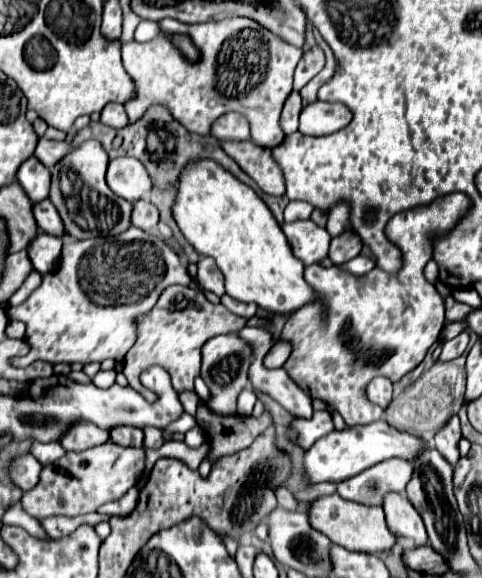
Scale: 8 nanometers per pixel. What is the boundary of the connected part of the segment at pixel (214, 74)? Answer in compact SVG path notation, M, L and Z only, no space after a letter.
M165 18L159 22L163 32L179 32L189 34L195 46L201 50L201 60L197 64L189 64L183 56L179 56L179 50L169 42L167 36L159 36L149 42L127 42L123 44L123 66L127 74L135 82L135 96L125 102L125 112L129 116L129 122L139 118L147 106L155 102L163 102L171 108L173 116L187 126L189 132L195 134L211 134L211 124L227 114L227 112L239 112L243 114L251 124L251 136L253 142L263 148L273 148L283 140L283 132L279 128L279 116L283 110L283 102L287 94L293 90L293 72L303 56L303 50L295 46L287 46L279 36L271 34L267 28L259 26L257 22L249 18L225 18L219 22L201 22L201 24L185 24L175 18Z

